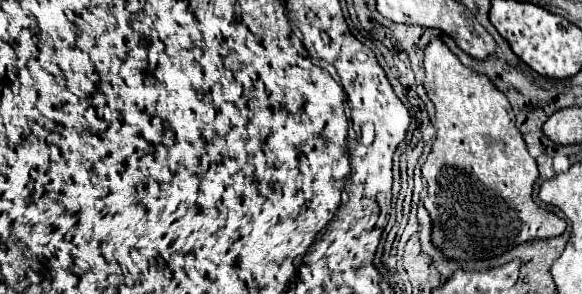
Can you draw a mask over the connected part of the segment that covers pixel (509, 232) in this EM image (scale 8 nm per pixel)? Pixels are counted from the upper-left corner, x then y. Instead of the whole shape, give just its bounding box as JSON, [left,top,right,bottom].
[422,38,566,262]

